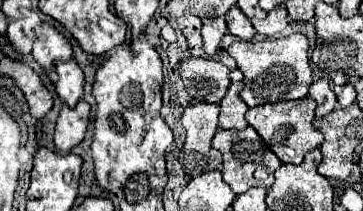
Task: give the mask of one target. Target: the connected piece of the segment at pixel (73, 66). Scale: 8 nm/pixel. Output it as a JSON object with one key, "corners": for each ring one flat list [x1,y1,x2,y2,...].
{"corners":[[72,58,70,62,58,62,56,64,58,72,58,82,56,82,56,92,58,96,74,108,76,102,82,98,82,86,84,86,84,74,76,60]]}

